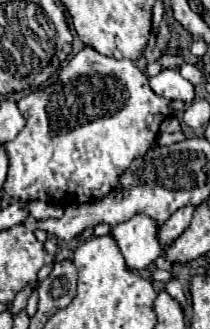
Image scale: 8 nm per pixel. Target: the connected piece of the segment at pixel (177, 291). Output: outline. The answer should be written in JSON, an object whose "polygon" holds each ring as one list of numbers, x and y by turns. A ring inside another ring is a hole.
{"polygon":[[176,277,166,283,166,291,168,291,168,295,170,295,174,301,180,303,180,307,182,307,182,311,184,311,184,309,186,309,186,297,184,297,182,285,180,285,180,281,178,281]]}

